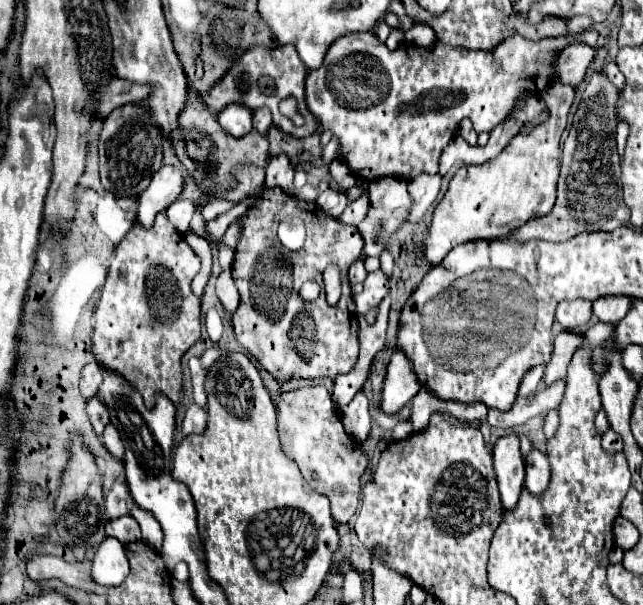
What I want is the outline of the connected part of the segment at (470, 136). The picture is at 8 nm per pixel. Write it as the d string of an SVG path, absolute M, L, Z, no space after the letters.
M463 119L463 123L459 125L459 135L461 135L469 145L477 145L477 133L473 131L469 119Z

